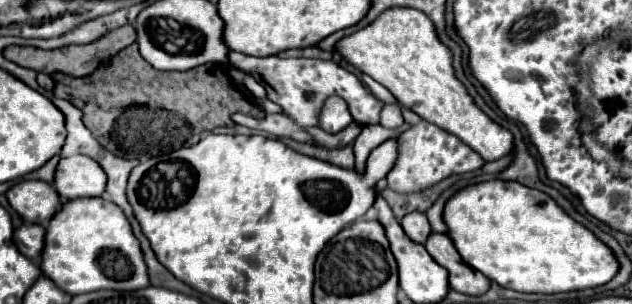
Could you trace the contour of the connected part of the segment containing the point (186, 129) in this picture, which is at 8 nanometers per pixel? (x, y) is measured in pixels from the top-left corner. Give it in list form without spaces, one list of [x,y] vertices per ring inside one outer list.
[[[131,44],[129,48],[123,48],[119,54],[111,58],[111,62],[101,64],[95,74],[89,74],[85,78],[73,78],[67,74],[51,74],[55,80],[53,96],[67,98],[83,112],[83,124],[91,130],[91,134],[97,138],[97,142],[109,150],[115,156],[123,158],[137,158],[147,160],[151,156],[167,154],[173,148],[183,148],[197,144],[201,140],[201,132],[209,132],[217,126],[233,126],[231,116],[235,112],[259,116],[261,110],[257,110],[231,82],[231,78],[225,74],[225,70],[219,64],[203,64],[199,68],[187,70],[187,72],[159,72],[151,64],[147,64],[137,46]]]

